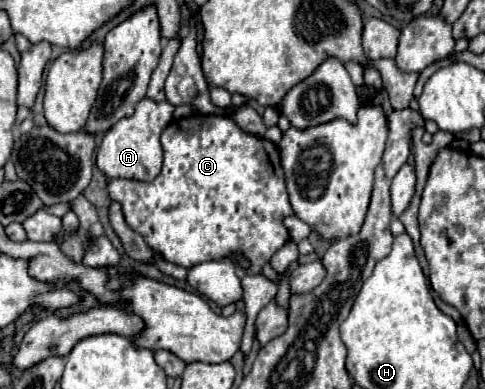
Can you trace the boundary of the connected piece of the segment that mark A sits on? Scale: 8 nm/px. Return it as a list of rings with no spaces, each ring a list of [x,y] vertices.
[[[143,98],[133,116],[119,120],[101,140],[97,150],[97,166],[107,178],[131,178],[131,180],[155,180],[163,164],[163,148],[159,142],[161,132],[173,120],[173,106],[169,102],[155,102]]]

